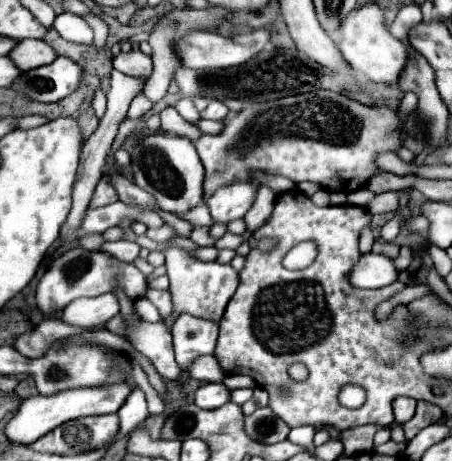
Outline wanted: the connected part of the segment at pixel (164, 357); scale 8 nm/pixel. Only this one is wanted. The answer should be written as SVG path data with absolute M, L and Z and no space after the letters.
M115 289L113 293L119 299L121 317L127 323L127 341L133 345L133 349L151 359L163 379L179 379L181 367L177 367L175 363L171 333L165 329L165 325L161 321L143 321L141 317L137 317L133 302L123 291Z

